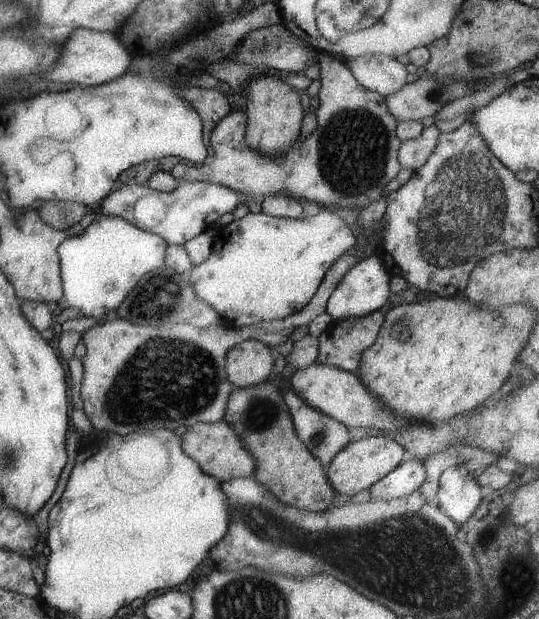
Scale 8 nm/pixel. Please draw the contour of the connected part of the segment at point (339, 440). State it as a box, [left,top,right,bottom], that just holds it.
[280,385,349,467]

